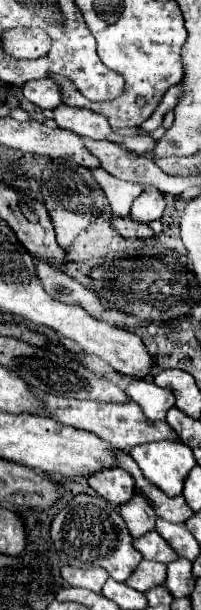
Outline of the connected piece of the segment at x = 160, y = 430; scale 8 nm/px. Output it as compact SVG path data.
M44 395L46 403L46 417L52 417L54 421L60 421L62 425L70 425L74 429L84 429L100 439L112 443L112 447L128 453L132 447L150 443L150 441L162 441L162 439L178 439L176 431L164 421L164 423L152 423L146 419L146 415L136 407L136 403L96 403L96 401L80 401L80 399L68 399L68 397L50 397Z

